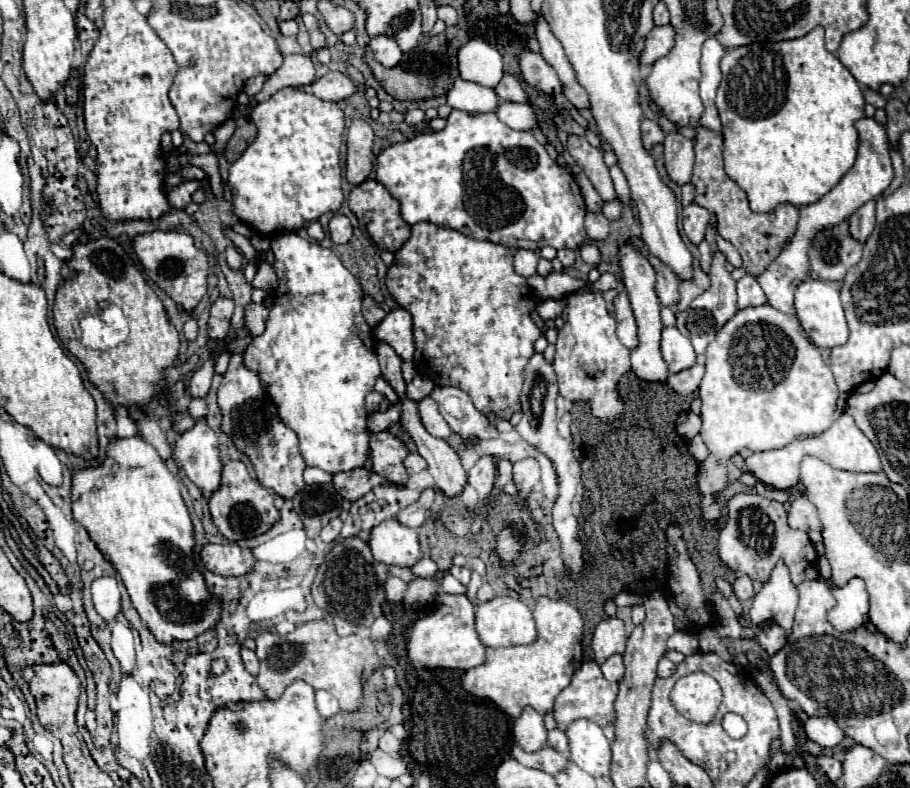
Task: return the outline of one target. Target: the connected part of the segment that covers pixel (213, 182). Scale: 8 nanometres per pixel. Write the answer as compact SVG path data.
M211 151L206 155L189 155L190 164L201 167L207 174L212 192L218 199L223 198L222 180L219 174L218 156Z

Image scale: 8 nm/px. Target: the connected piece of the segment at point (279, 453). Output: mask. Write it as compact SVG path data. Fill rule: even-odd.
M233 354L217 394L221 396L223 432L233 440L239 452L249 456L257 480L263 486L271 488L275 494L293 498L305 486L303 470L307 468L299 452L297 434L279 420L275 406L269 402L271 398L265 394L265 384L259 380L259 374L255 374L255 370L243 364L241 354Z

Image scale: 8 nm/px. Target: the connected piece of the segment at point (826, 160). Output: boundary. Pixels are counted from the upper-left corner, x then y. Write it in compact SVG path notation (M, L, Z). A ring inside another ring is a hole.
M817 26L815 30L811 30L807 36L803 38L795 38L795 40L785 40L785 42L773 42L773 44L751 44L751 46L741 46L741 48L733 48L727 50L727 54L721 60L721 72L723 72L723 80L719 84L717 90L717 98L715 98L715 106L719 110L719 118L721 118L721 134L723 140L727 140L727 146L723 150L723 158L725 158L725 172L739 184L739 188L747 194L749 198L749 206L753 212L771 212L775 210L779 204L793 204L797 208L813 204L817 200L821 200L843 176L845 172L853 166L855 156L857 156L857 130L855 130L855 120L863 118L863 92L857 84L857 80L851 76L851 72L831 54L825 50L825 40L823 40L823 28Z

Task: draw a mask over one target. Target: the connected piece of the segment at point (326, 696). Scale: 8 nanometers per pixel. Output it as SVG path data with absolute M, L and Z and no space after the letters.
M319 690L317 692L317 708L323 718L329 718L339 712L339 702L335 702L335 698L327 690Z

